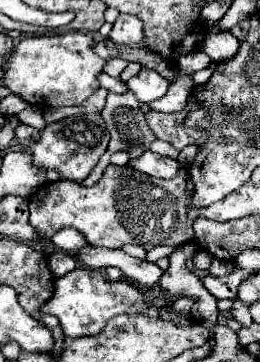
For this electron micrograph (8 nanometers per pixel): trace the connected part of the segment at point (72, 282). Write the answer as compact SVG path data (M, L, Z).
M77 267L71 273L59 277L55 281L55 293L53 297L41 307L43 313L55 315L63 327L63 333L71 339L97 335L105 323L121 313L143 313L143 315L155 315L157 309L149 309L145 305L143 293L129 281L109 281L101 275L101 271Z

